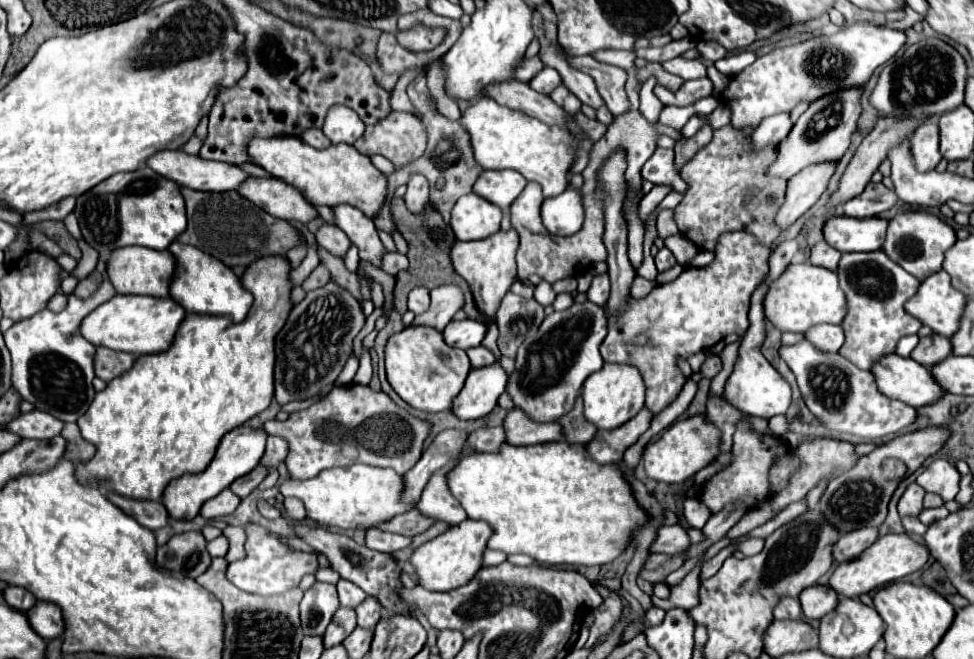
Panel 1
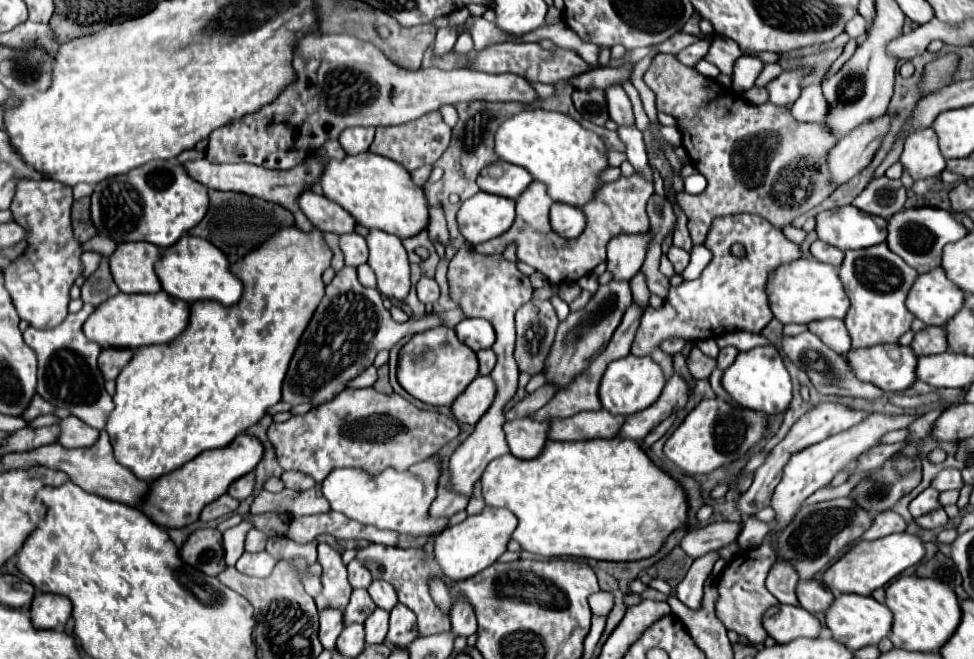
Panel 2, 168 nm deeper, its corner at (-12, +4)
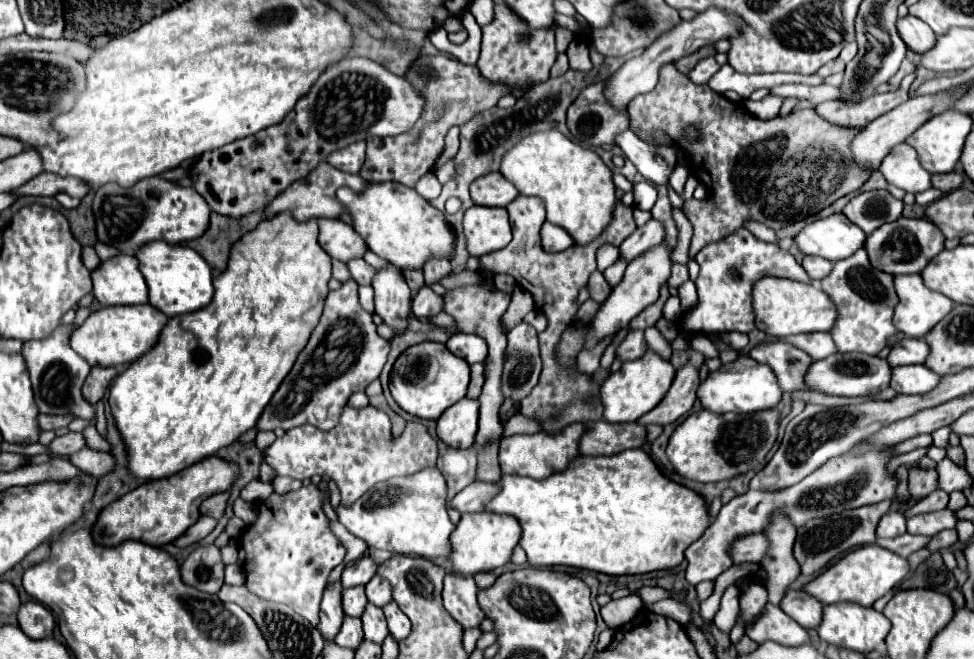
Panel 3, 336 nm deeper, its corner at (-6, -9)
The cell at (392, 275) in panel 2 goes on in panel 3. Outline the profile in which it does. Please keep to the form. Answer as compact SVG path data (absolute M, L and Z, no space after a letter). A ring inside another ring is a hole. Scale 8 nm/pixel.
M392 263L382 269L376 269L372 287L374 311L384 319L384 323L394 327L396 333L402 333L408 325L406 319L410 307L410 287L406 285L402 271Z

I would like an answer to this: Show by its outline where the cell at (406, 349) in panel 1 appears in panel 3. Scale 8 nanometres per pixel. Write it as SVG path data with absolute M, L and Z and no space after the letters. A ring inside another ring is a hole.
M418 343L396 359L390 375L390 393L406 413L420 419L438 419L444 409L466 397L468 383L470 365L464 359L452 355L442 343Z

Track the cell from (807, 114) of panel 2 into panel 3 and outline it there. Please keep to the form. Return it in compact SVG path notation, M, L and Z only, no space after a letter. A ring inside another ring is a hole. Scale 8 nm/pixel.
M915 72L907 75L901 82L899 91L874 95L868 103L840 103L840 101L824 101L814 107L814 111L832 125L846 129L860 129L868 121L884 115L886 111L898 107L909 99L909 88L915 80Z

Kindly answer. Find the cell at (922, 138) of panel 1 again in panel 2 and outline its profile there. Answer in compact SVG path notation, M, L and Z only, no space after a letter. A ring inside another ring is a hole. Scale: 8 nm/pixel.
M926 128L910 134L904 142L900 162L914 180L938 176L946 168L946 160L938 148L936 132L932 128Z

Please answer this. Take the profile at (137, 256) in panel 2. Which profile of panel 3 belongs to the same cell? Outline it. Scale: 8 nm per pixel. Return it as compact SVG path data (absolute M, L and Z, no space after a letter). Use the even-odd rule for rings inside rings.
M116 255L96 271L92 271L94 299L100 305L144 305L148 303L148 287L138 269L134 255Z

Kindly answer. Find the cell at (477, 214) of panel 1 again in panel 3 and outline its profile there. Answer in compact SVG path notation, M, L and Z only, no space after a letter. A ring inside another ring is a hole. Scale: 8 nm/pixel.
M472 205L464 213L462 227L470 257L492 253L496 249L506 247L512 241L508 211L500 207Z

